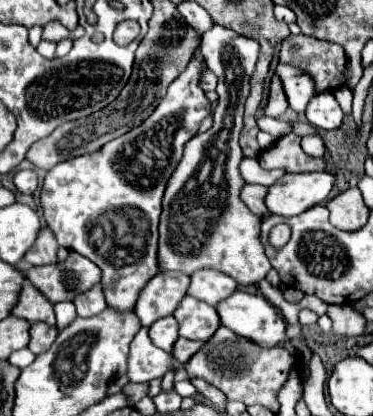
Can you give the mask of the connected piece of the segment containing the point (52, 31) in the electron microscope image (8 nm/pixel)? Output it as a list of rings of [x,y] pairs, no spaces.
[[[49,21],[45,27],[43,27],[43,39],[49,39],[49,41],[59,41],[63,37],[73,37],[77,39],[79,37],[79,31],[67,31],[59,21]]]

